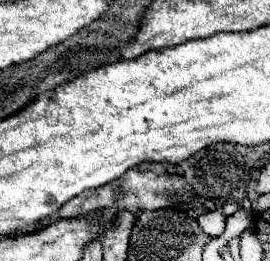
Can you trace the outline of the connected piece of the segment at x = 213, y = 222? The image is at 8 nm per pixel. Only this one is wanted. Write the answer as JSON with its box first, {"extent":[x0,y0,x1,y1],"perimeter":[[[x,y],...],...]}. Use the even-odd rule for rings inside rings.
{"extent":[198,211,224,237],"perimeter":[[[208,211],[206,215],[200,215],[198,217],[198,223],[200,223],[200,229],[210,235],[210,237],[216,237],[216,235],[222,235],[224,231],[224,215],[220,211]]]}

